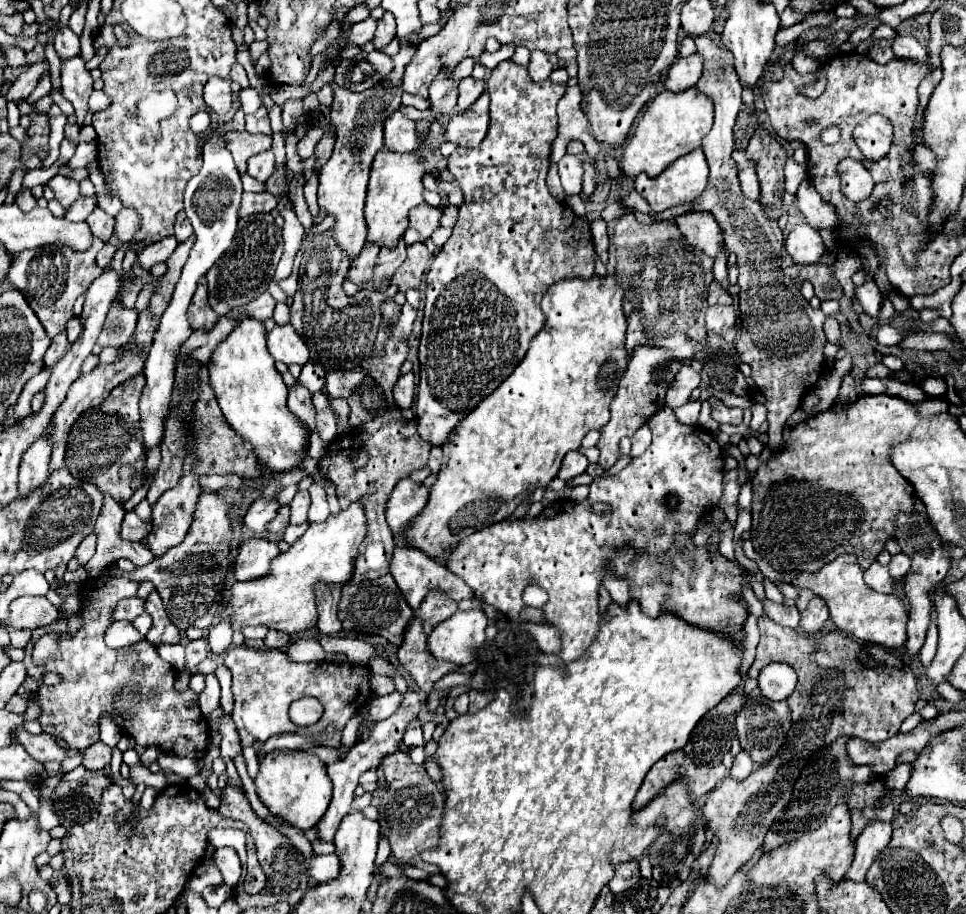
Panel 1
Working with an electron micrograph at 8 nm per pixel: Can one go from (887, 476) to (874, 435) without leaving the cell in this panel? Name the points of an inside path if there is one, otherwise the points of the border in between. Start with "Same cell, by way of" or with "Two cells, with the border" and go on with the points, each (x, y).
Same cell, by way of (867, 455)

